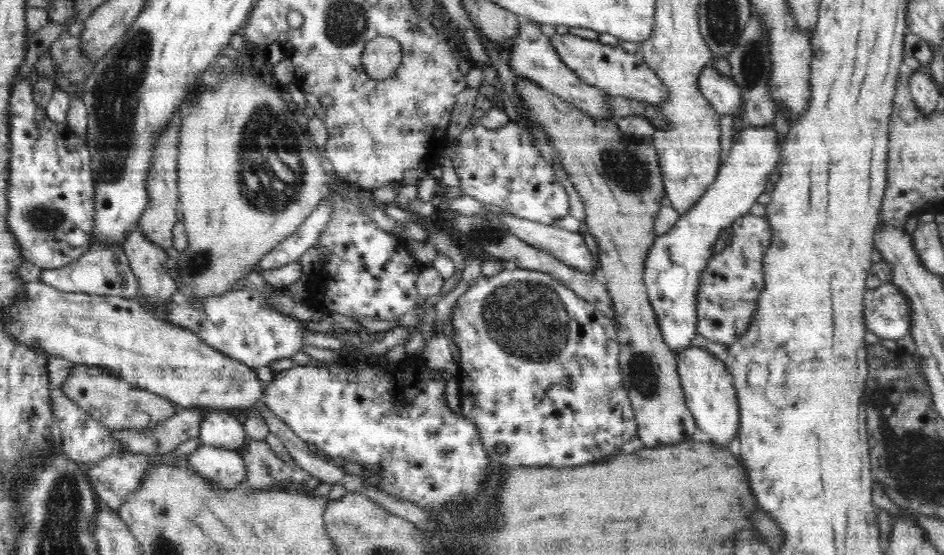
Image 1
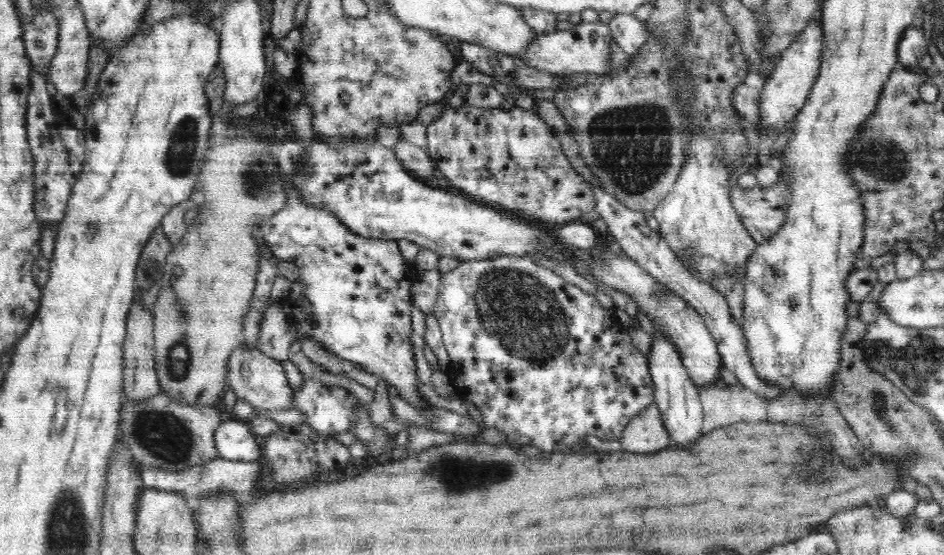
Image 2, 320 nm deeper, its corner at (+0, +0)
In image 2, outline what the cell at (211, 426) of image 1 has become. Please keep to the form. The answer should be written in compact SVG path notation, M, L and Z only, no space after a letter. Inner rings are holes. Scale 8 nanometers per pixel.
M234 416L218 425L214 434L220 459L254 462L262 456L261 442L245 420Z

